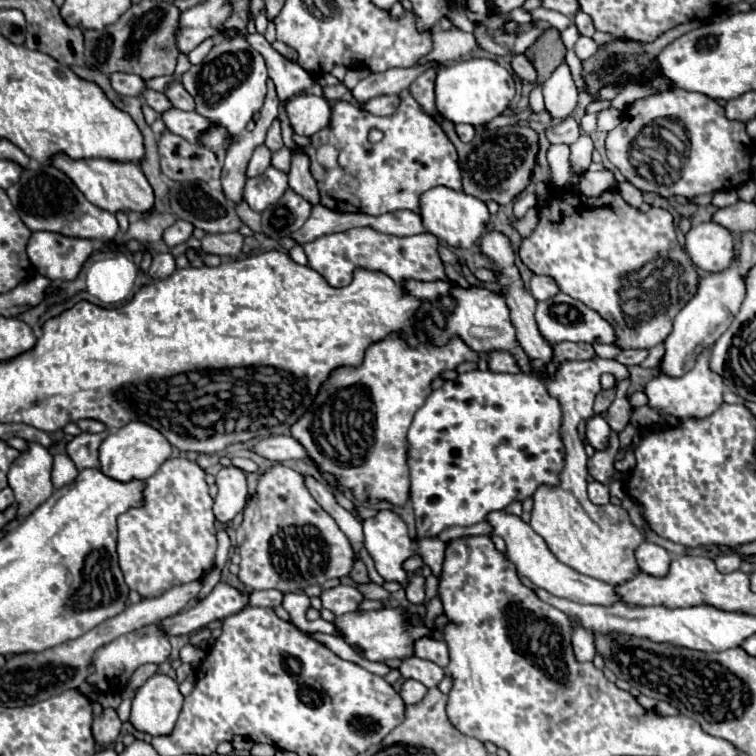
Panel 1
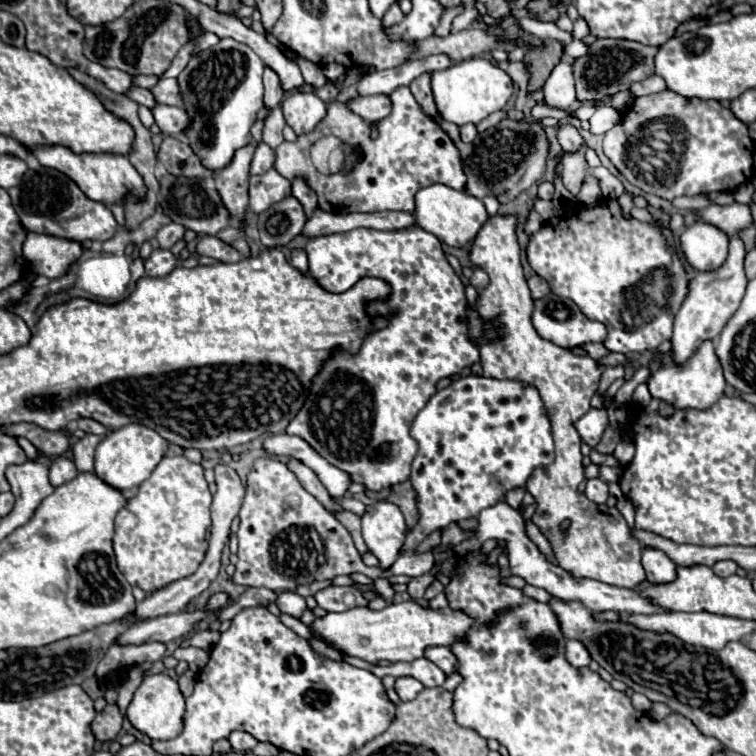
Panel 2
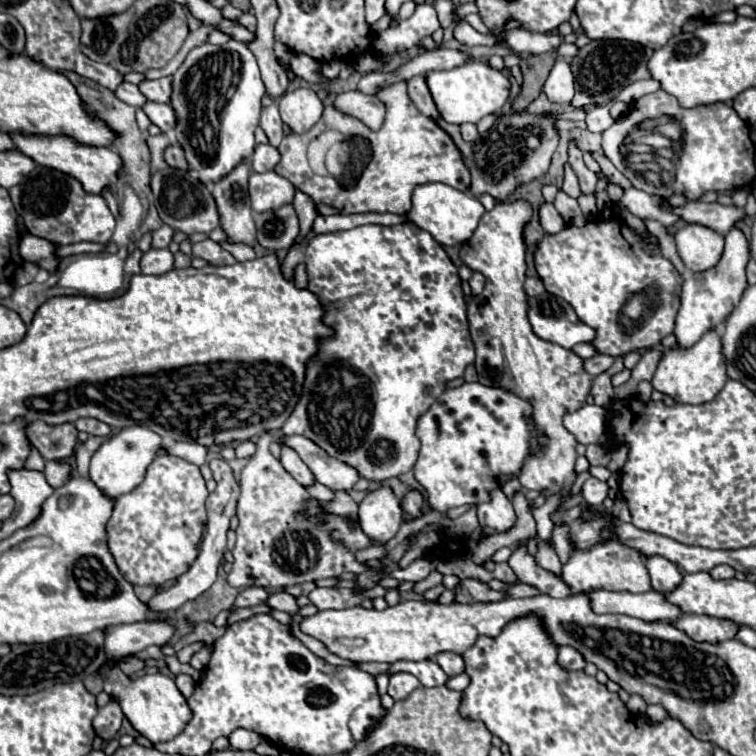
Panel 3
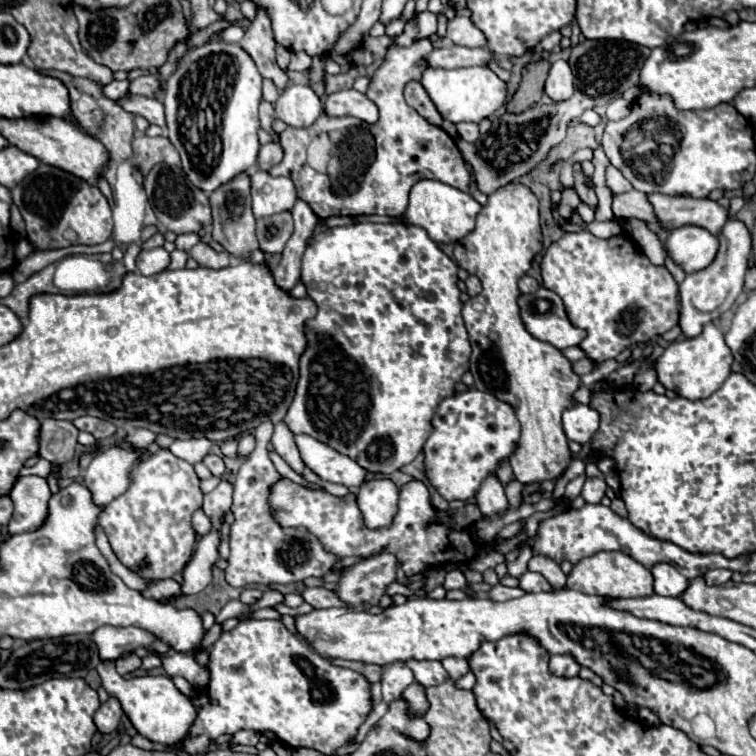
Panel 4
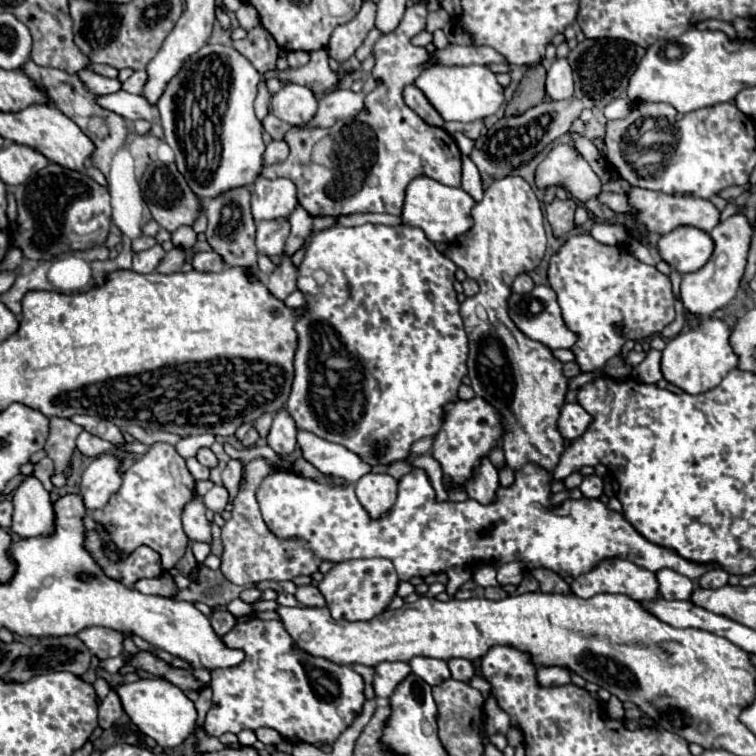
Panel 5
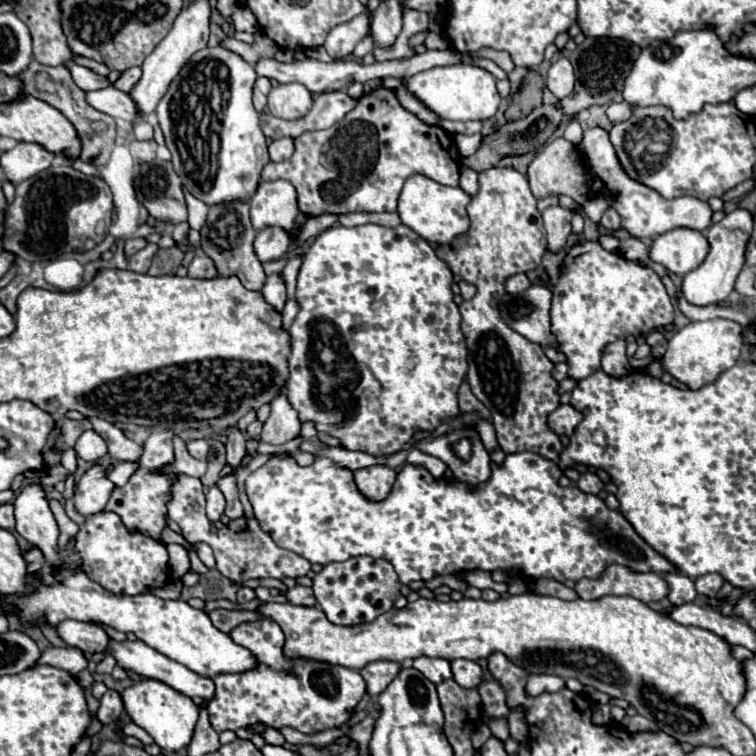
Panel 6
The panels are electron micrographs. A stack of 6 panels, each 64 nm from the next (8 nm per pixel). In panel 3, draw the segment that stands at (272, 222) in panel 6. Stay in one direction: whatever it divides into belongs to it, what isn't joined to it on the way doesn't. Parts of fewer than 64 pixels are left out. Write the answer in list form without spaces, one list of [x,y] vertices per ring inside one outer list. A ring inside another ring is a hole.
[[[276,172],[250,174],[250,198],[254,212],[270,212],[278,210],[284,204],[292,204],[294,192],[294,184]]]

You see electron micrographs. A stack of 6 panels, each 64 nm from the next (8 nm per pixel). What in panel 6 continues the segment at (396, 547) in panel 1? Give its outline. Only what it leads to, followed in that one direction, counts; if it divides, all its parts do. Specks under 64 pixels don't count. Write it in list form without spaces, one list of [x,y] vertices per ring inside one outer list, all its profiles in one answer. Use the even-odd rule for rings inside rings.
[[[382,464],[360,468],[354,472],[354,482],[358,484],[358,490],[370,500],[382,500],[382,496],[388,496],[394,480],[396,480],[394,468]]]

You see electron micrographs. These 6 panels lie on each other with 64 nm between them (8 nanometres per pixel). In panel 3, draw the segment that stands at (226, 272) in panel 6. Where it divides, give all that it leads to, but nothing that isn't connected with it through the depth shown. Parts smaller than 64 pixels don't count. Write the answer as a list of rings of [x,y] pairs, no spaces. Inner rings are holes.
[[[248,162],[240,164],[238,168],[234,168],[234,172],[230,172],[230,176],[226,176],[226,180],[220,180],[218,184],[214,184],[212,196],[216,200],[220,226],[226,234],[226,240],[256,246],[258,242],[256,242],[256,226],[252,220],[252,208],[250,208],[250,196],[248,196],[248,176],[250,176]]]

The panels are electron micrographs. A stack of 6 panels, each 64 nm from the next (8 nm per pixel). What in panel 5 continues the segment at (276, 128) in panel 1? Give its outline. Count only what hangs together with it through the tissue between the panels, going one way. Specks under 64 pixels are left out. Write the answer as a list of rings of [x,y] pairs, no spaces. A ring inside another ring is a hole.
[[[260,80],[260,84],[258,84],[258,96],[256,96],[256,100],[254,100],[256,116],[258,116],[260,120],[266,118],[266,114],[268,114],[268,104],[270,104],[270,92],[268,92],[268,88],[266,88],[266,82]]]

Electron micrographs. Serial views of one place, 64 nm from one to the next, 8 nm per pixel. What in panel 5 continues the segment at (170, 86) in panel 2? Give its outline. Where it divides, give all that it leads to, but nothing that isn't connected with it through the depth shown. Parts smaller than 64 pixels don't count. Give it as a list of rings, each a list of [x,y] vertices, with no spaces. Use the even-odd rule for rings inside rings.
[[[136,70],[128,80],[122,82],[122,90],[130,92],[130,94],[140,94],[144,82],[146,82],[146,72],[144,70]]]

